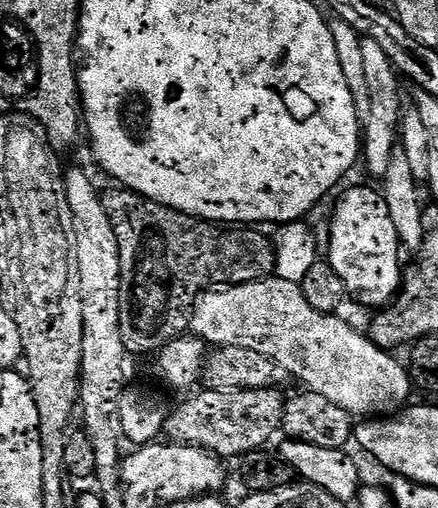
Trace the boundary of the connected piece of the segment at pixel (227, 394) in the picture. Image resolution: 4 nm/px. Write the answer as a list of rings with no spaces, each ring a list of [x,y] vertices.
[[[204,389],[199,392],[193,392],[189,401],[182,402],[176,413],[167,414],[166,433],[172,436],[169,438],[186,445],[196,445],[199,449],[209,449],[221,459],[239,459],[246,453],[265,448],[269,444],[267,441],[281,432],[286,397],[280,389]]]

